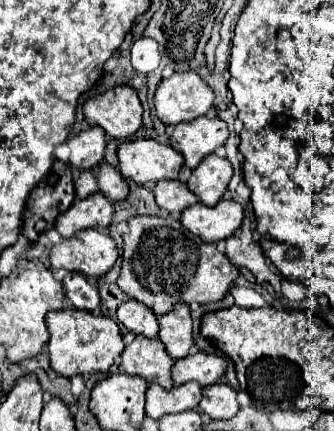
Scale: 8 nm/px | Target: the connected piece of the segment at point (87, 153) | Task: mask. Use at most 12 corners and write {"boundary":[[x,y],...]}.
{"boundary":[[100,126],[68,140],[70,164],[90,170],[104,160]]}

